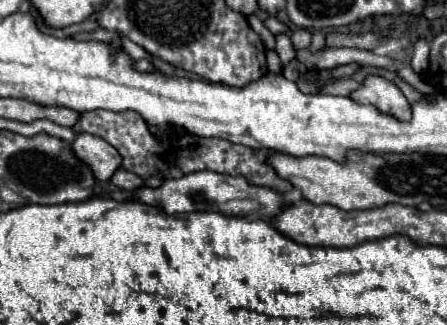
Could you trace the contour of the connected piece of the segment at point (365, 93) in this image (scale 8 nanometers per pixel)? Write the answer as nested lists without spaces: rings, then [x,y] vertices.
[[[376,74],[366,76],[360,88],[350,94],[350,100],[354,100],[356,104],[372,104],[378,110],[392,114],[400,120],[410,118],[410,102],[402,94],[402,90],[394,82]]]

